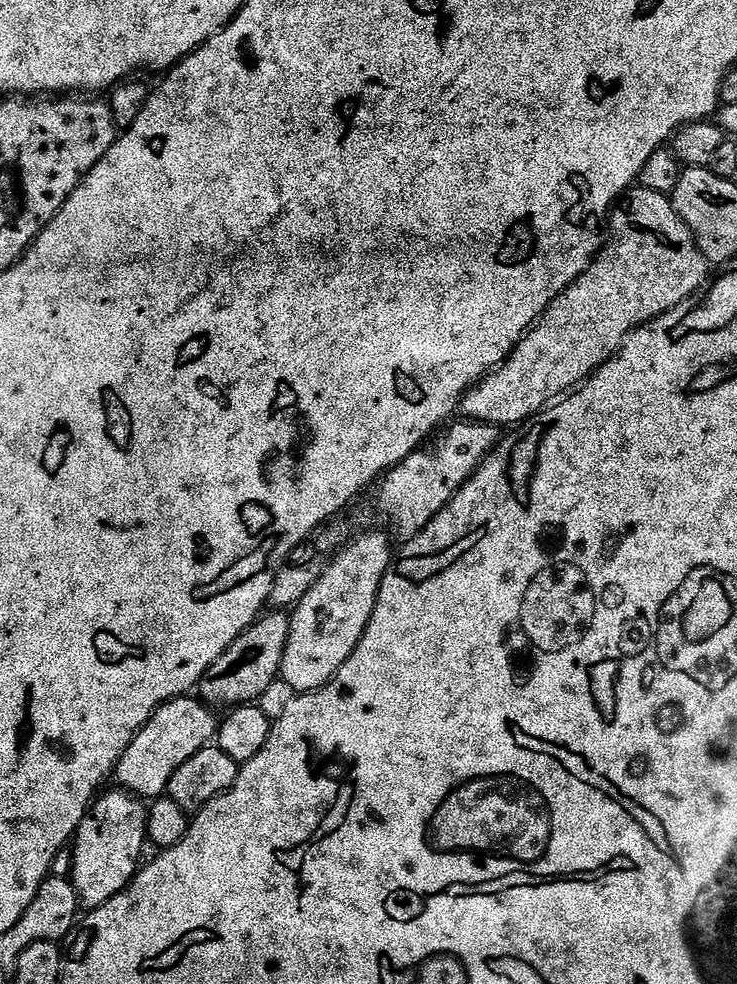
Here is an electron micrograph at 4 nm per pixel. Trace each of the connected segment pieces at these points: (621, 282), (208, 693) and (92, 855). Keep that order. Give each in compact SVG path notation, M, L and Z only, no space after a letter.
M633 186L626 193L627 200L628 208L617 207L611 213L610 239L592 265L544 311L503 364L493 368L479 384L469 388L463 400L459 401L459 411L465 412L469 421L493 426L523 425L557 398L571 393L611 356L617 355L620 344L635 328L658 319L672 308L681 307L685 303L683 300L690 299L700 287L703 289L709 283L709 262L702 254L690 226L686 226L674 210L671 199L663 192Z
M272 610L261 615L252 627L247 628L234 643L206 670L198 685L199 699L209 706L248 706L266 694L270 682L278 679L282 654L290 634L290 616L284 610Z
M105 791L89 807L70 844L70 879L76 887L77 901L83 907L85 904L88 910L102 906L131 884L132 877L141 867L140 855L148 840L148 809L145 801L127 791L115 791Z

